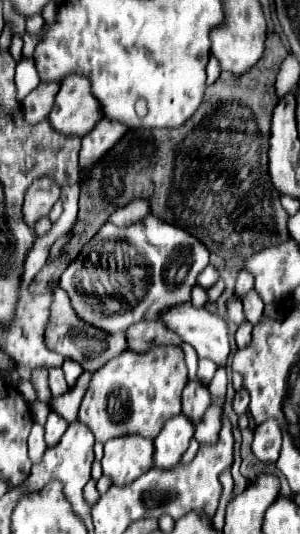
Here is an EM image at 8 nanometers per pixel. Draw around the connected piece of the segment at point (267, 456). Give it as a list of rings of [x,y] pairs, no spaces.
[[[265,420],[255,428],[253,454],[263,462],[277,462],[281,448],[281,430],[275,420]]]

